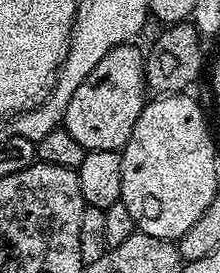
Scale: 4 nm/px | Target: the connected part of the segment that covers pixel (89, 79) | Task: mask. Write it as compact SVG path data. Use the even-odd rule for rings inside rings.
M136 44L115 46L78 85L66 107L62 126L74 136L74 140L78 140L78 144L82 144L84 151L123 151L146 101L145 61L145 51L140 51Z

